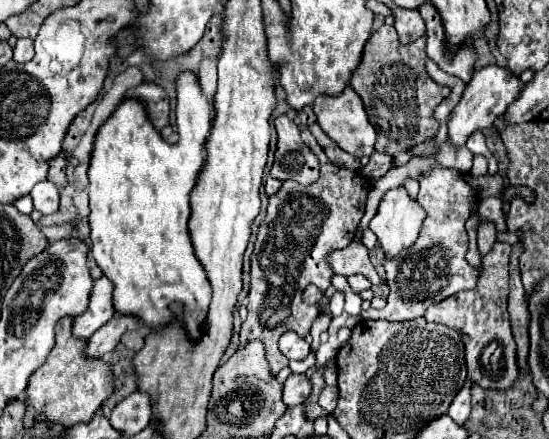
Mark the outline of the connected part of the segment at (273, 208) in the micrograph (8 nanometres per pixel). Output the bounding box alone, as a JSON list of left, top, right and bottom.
[239,128,371,374]

